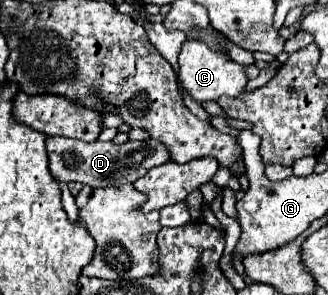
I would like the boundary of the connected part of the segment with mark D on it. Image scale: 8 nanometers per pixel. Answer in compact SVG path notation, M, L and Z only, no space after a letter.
M49 136L45 144L47 144L47 156L49 156L49 170L57 182L73 180L73 182L81 182L93 188L133 184L143 174L147 174L147 170L169 160L167 148L153 138L143 140L143 142L125 142L125 144L113 144L113 142L89 142L87 144L75 138Z

